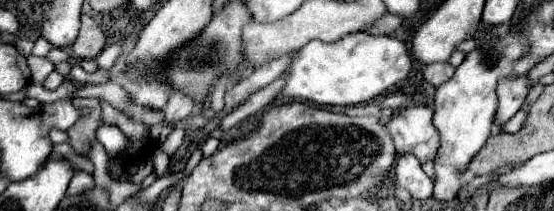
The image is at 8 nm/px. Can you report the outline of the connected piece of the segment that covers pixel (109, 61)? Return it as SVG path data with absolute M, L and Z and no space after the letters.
M109 43L97 57L95 57L95 63L99 69L111 69L115 59L119 57L121 53L121 43Z

